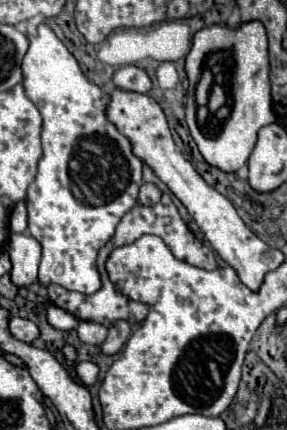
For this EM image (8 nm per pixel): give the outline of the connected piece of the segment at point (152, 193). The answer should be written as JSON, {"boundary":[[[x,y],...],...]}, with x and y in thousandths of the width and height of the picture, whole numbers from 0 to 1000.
{"boundary":[[[502,426],[495,435],[488,435],[488,458],[481,458],[481,472],[488,477],[502,477],[502,481],[530,481],[530,477],[544,477],[544,467],[557,467],[557,440],[544,435],[544,430],[530,430],[530,426]]]}

